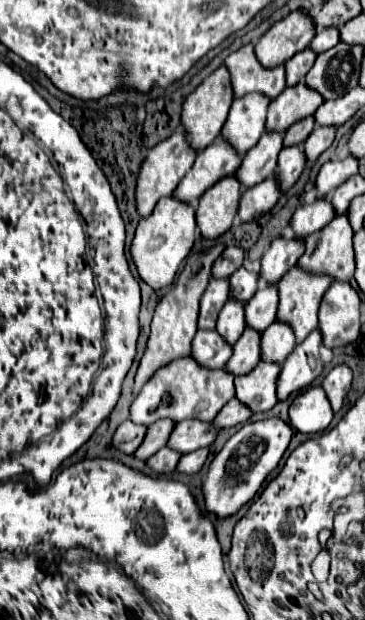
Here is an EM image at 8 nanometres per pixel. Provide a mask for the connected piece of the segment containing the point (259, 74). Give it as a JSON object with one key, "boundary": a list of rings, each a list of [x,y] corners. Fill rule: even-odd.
{"boundary":[[[247,43],[233,51],[225,65],[231,69],[231,81],[235,97],[243,97],[247,93],[265,93],[267,97],[275,99],[285,89],[285,65],[275,65],[267,69],[255,57],[255,45]]]}

